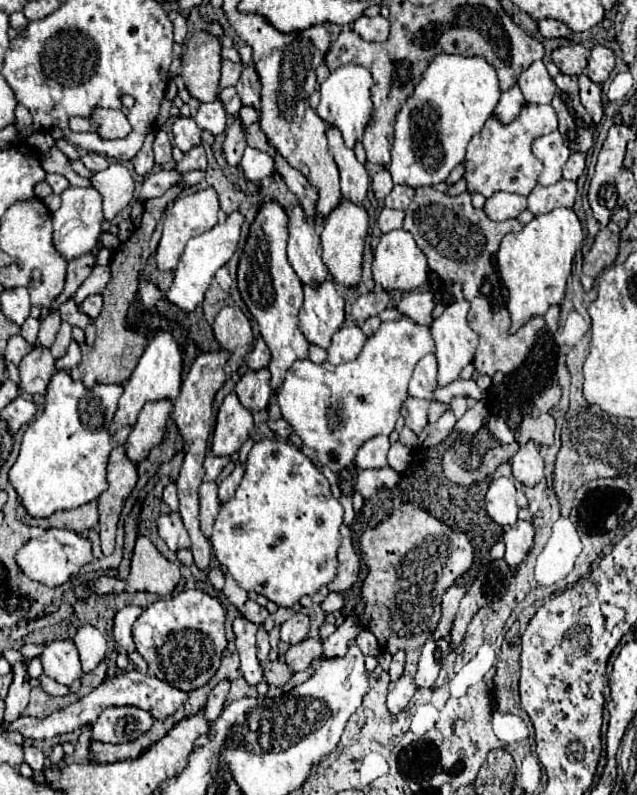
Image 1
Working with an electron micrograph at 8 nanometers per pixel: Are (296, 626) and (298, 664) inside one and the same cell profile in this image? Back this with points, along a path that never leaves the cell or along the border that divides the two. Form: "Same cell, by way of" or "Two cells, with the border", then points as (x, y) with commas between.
Two cells, with the border (291, 646), (297, 645), (298, 643), (301, 643), (302, 641), (304, 641), (304, 639), (307, 639), (309, 637)

